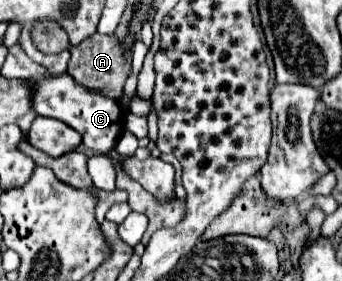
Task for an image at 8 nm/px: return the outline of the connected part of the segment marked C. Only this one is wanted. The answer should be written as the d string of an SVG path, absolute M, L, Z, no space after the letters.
M69 73L37 81L35 95L33 95L33 107L39 115L59 119L59 121L67 123L69 127L77 129L83 135L85 147L91 151L109 153L115 147L115 143L123 131L125 113L121 109L121 103L113 101L109 97L101 97L101 93L81 89L81 85L77 85L77 81L73 81L73 77L69 77Z

